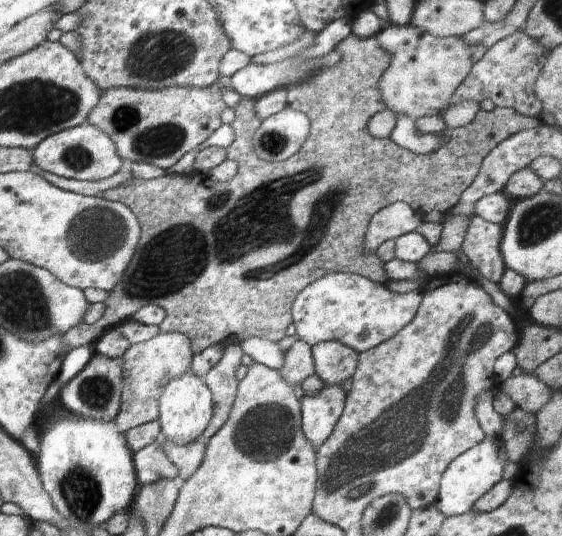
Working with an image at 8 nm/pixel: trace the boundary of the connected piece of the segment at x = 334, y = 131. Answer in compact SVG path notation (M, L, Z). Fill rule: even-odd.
M351 33L336 45L336 50L341 54L341 61L339 63L333 67L319 67L318 71L307 80L299 81L299 83L287 87L287 105L294 110L303 112L312 121L302 148L295 155L289 157L289 159L280 162L268 162L257 157L254 145L252 144L252 135L257 131L261 120L256 116L254 110L256 100L244 97L239 105L234 108L235 117L230 123L234 129L235 139L228 146L226 157L238 163L238 170L231 179L221 183L213 182L208 179L206 174L191 171L189 174L183 174L181 177L163 175L150 180L135 178L128 184L121 184L120 186L105 190L102 193L101 197L106 200L121 202L135 214L141 230L140 240L127 269L123 272L123 277L110 291L109 297L103 302L105 304L103 316L95 323L86 324L83 321L77 327L67 331L62 337L62 350L64 352L69 352L76 347L81 347L81 345L93 343L95 339L99 339L107 330L118 327L122 322L129 319L132 313L135 313L135 311L147 305L147 303L153 303L155 306L159 306L165 310L164 320L159 325L160 331L179 332L180 334L186 335L189 338L194 355L203 351L206 347L213 345L213 343L219 345L235 344L249 338L263 338L264 340L278 343L285 337L285 329L292 323L291 312L294 299L304 287L307 287L307 285L316 279L335 272L345 272L368 277L375 283L387 283L389 277L385 271L384 263L377 256L376 252L366 252L364 250L364 241L370 219L379 210L395 202L405 202L411 206L411 209L421 211L421 213L429 213L430 211L449 212L459 201L463 191L477 177L481 162L489 151L499 142L502 142L504 139L511 137L521 130L536 128L541 120L539 117L530 118L521 115L518 111L511 108L496 107L490 112L480 109L474 119L471 120L471 123L468 123L465 127L456 127L453 130L446 128L443 132L439 133L444 141L444 144L440 148L428 154L415 154L411 150L399 147L389 138L374 138L367 129L369 118L377 112L386 109L385 102L382 100L378 90L378 83L381 74L387 69L389 55L378 44L378 37L362 38Z

